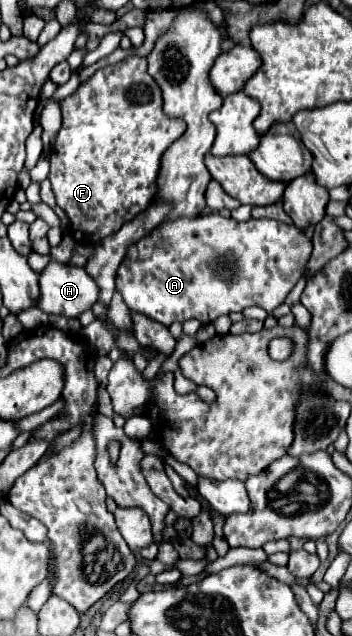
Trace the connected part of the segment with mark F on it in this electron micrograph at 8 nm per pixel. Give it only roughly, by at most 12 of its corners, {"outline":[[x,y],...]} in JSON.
{"outline":[[136,55],[60,99],[48,179],[98,245],[148,209],[164,115]]}

